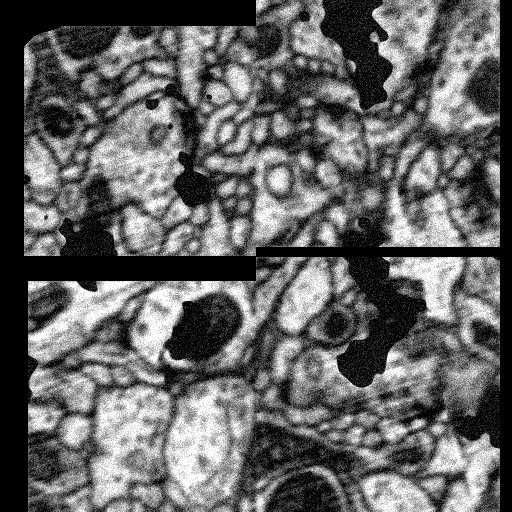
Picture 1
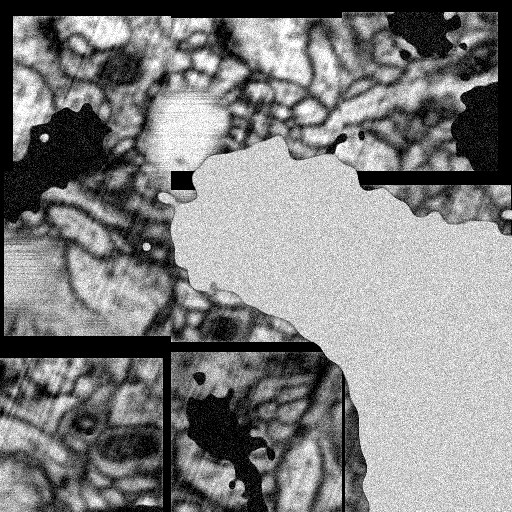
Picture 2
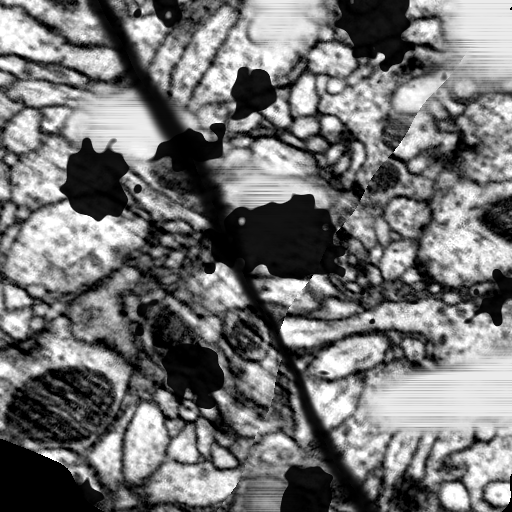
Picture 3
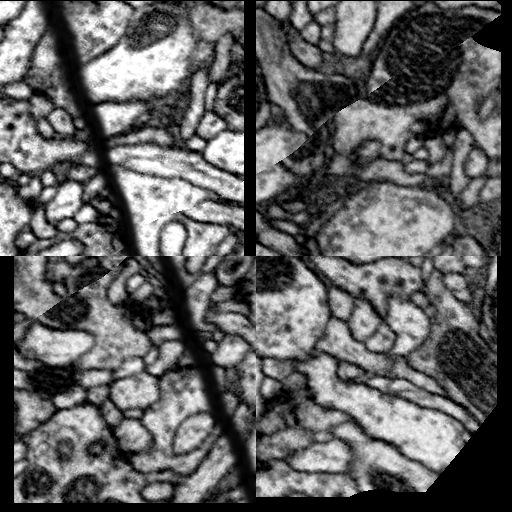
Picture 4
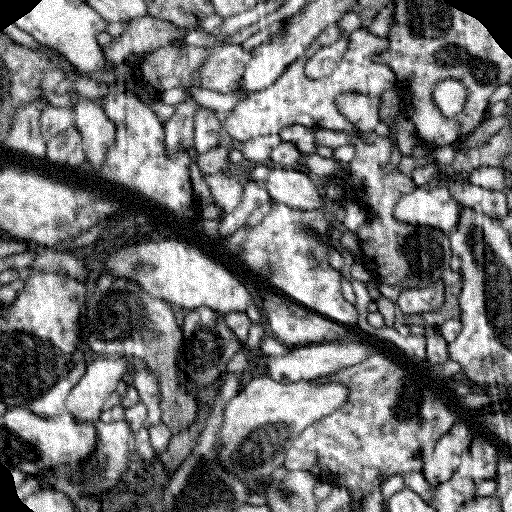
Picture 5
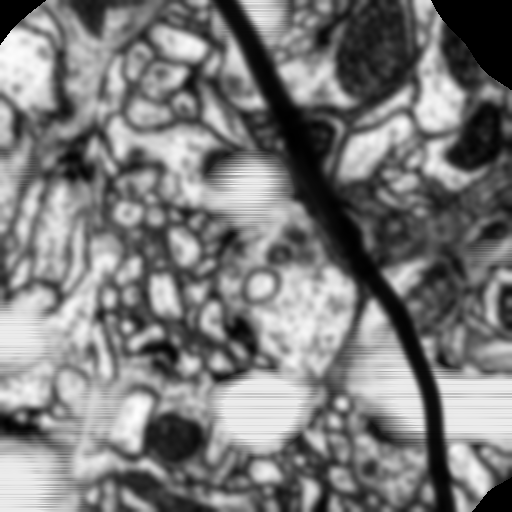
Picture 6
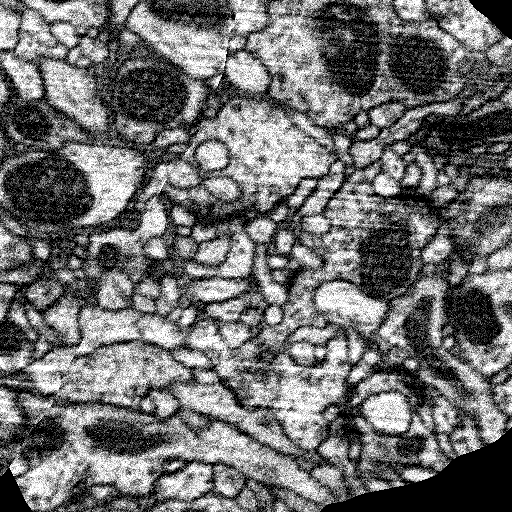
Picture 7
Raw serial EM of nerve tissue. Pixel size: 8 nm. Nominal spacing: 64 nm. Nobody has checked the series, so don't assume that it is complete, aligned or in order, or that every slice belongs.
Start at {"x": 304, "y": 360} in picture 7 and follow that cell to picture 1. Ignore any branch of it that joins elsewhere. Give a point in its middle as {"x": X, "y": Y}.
{"x": 216, "y": 92}

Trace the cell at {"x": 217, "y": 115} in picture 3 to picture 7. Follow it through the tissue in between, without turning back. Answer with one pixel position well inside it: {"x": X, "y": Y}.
{"x": 228, "y": 312}

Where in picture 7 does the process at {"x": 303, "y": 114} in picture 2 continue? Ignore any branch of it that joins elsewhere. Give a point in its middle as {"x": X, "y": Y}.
{"x": 151, "y": 288}

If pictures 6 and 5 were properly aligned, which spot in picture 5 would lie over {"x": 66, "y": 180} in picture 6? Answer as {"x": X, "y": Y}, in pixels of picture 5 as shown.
{"x": 148, "y": 72}

